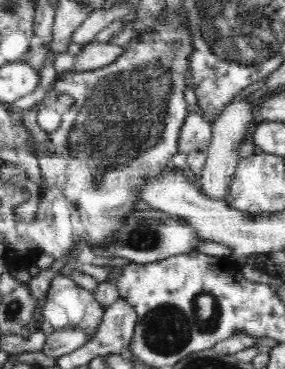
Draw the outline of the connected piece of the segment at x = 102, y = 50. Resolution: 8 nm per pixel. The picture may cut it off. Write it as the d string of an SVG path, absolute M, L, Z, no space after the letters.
M107 42L87 43L76 55L71 71L87 72L111 64L124 53L124 47Z

